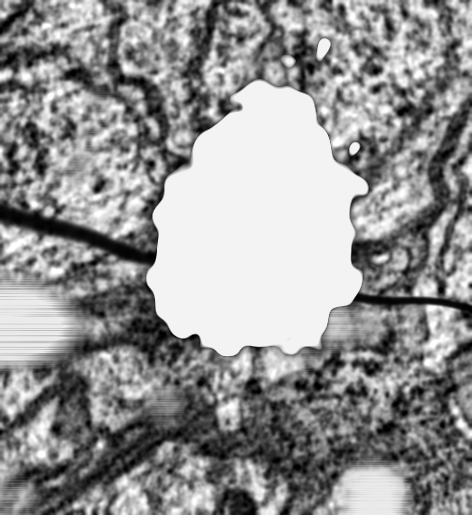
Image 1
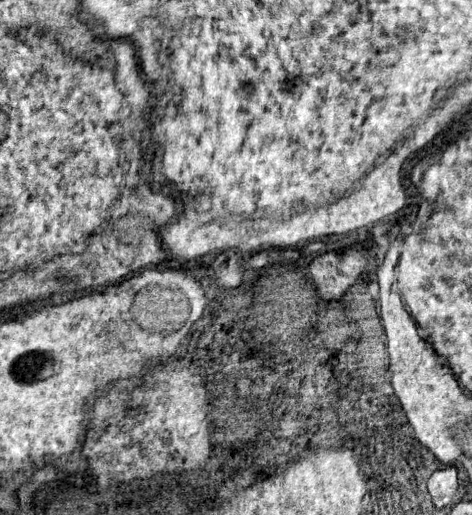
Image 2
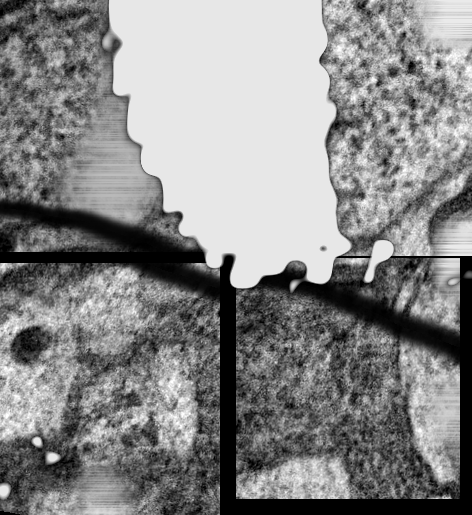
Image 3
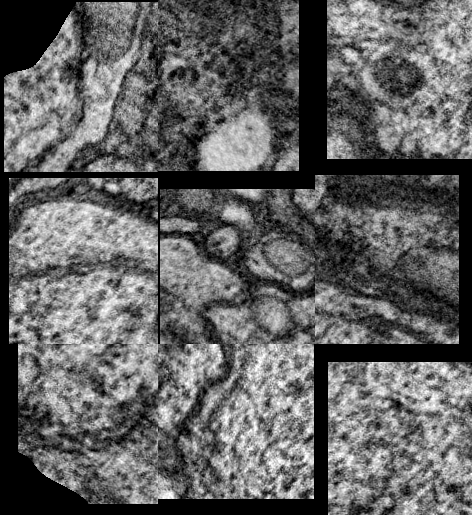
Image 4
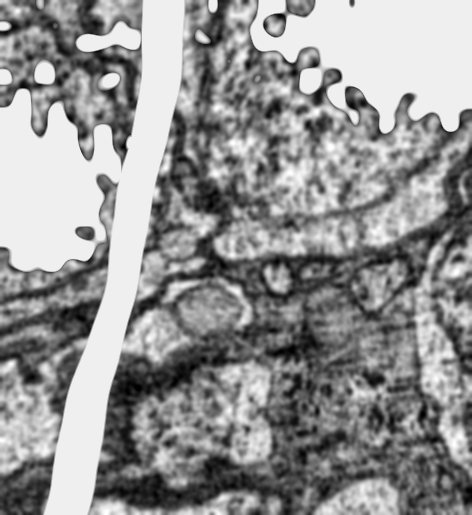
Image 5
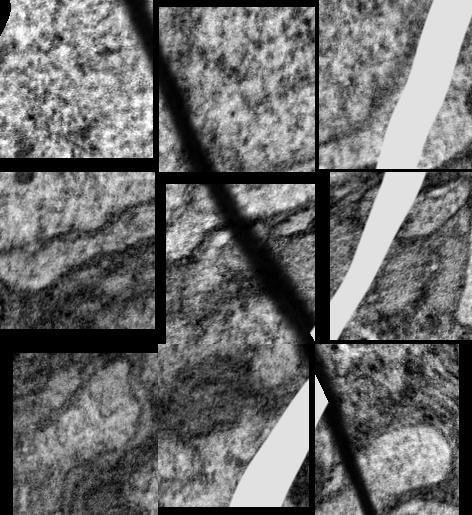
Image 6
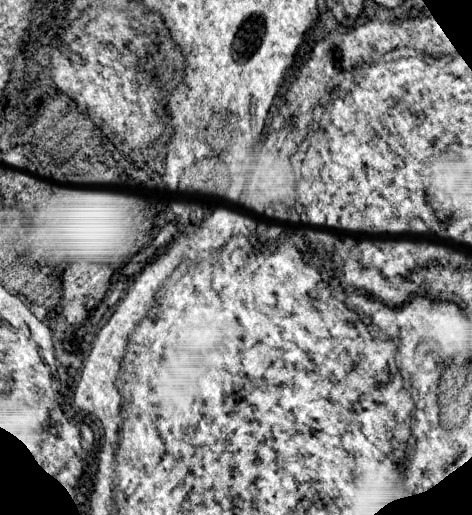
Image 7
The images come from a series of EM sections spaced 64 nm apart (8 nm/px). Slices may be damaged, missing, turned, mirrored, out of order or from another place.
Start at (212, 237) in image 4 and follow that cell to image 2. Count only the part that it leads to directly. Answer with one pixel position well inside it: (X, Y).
(226, 266)

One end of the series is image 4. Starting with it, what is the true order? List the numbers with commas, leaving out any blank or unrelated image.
4, 1, 6, 5, 3, 2, 7

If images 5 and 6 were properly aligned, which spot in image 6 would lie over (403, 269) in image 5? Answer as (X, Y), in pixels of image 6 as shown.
(461, 192)

